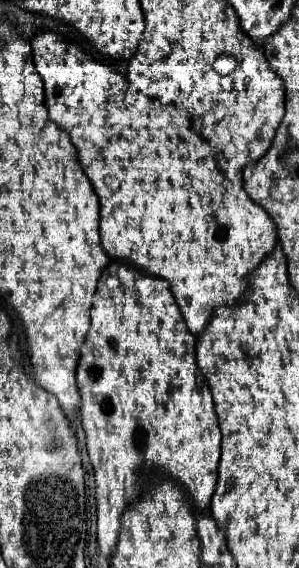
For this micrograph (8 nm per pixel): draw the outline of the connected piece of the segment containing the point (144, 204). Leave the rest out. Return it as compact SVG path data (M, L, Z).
M38 31L30 43L32 43L36 71L40 73L42 81L44 81L44 95L46 95L46 107L48 107L50 119L70 135L74 147L78 149L78 161L80 161L84 173L88 175L90 183L94 185L96 195L100 197L100 239L102 239L104 251L112 259L126 261L126 263L136 265L138 269L142 269L150 275L166 279L170 283L172 295L174 295L174 299L176 299L176 303L184 315L188 329L194 335L198 335L208 325L210 315L218 305L234 305L242 297L242 291L246 289L244 277L248 277L248 273L252 273L256 269L256 265L260 265L260 261L264 261L266 255L276 245L276 239L278 239L276 225L272 223L270 215L246 195L244 183L240 179L230 179L230 175L226 175L226 159L220 155L220 151L216 147L212 147L208 141L204 141L196 133L196 127L194 127L196 123L194 123L194 119L190 119L186 109L180 109L172 103L164 105L160 99L148 97L140 91L132 91L126 75L118 73L108 63L100 63L100 61L88 57L78 43L66 41L62 35L54 33L54 31Z

